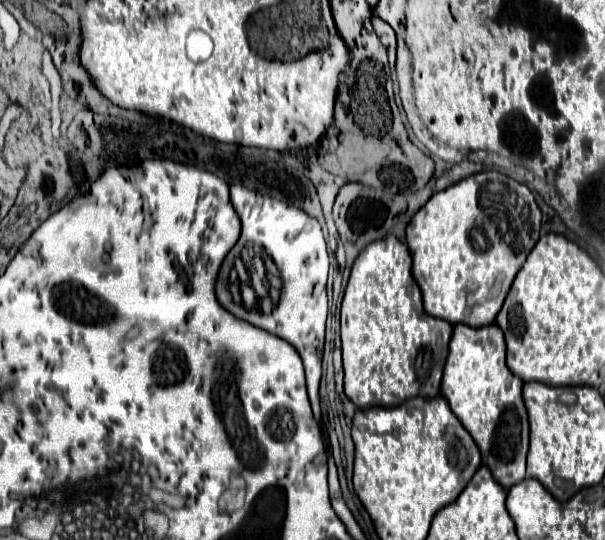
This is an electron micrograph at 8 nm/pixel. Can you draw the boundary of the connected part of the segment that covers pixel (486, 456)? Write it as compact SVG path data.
M466 324L454 326L450 354L444 366L442 396L476 440L482 462L506 490L526 476L530 424L522 400L522 386L524 382L506 366L506 340L496 324L482 328Z

